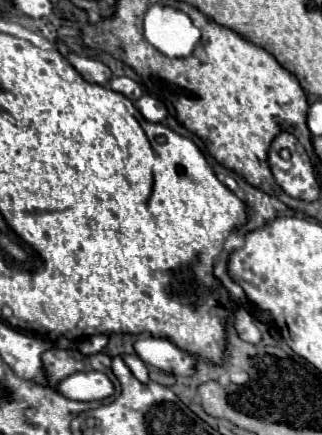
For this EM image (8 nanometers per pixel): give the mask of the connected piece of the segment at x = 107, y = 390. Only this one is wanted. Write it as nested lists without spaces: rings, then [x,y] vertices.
[[[77,372],[61,386],[57,386],[61,394],[69,400],[79,400],[79,402],[91,402],[91,400],[103,400],[113,394],[113,382],[101,374],[101,372]]]

